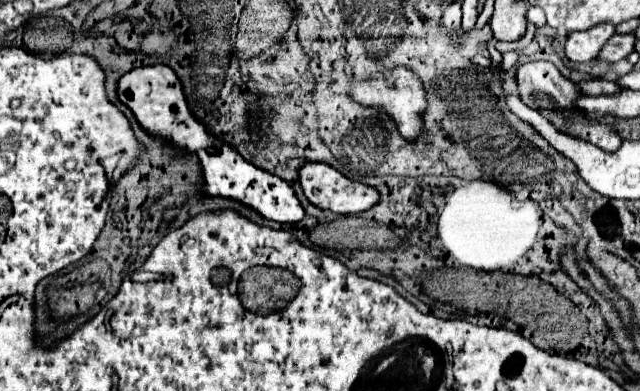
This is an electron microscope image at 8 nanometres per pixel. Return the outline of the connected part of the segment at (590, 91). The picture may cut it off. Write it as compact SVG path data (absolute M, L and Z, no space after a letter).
M590 79L590 81L582 81L578 83L578 89L582 95L604 95L604 93L614 93L620 87L612 81L602 81L602 79Z

